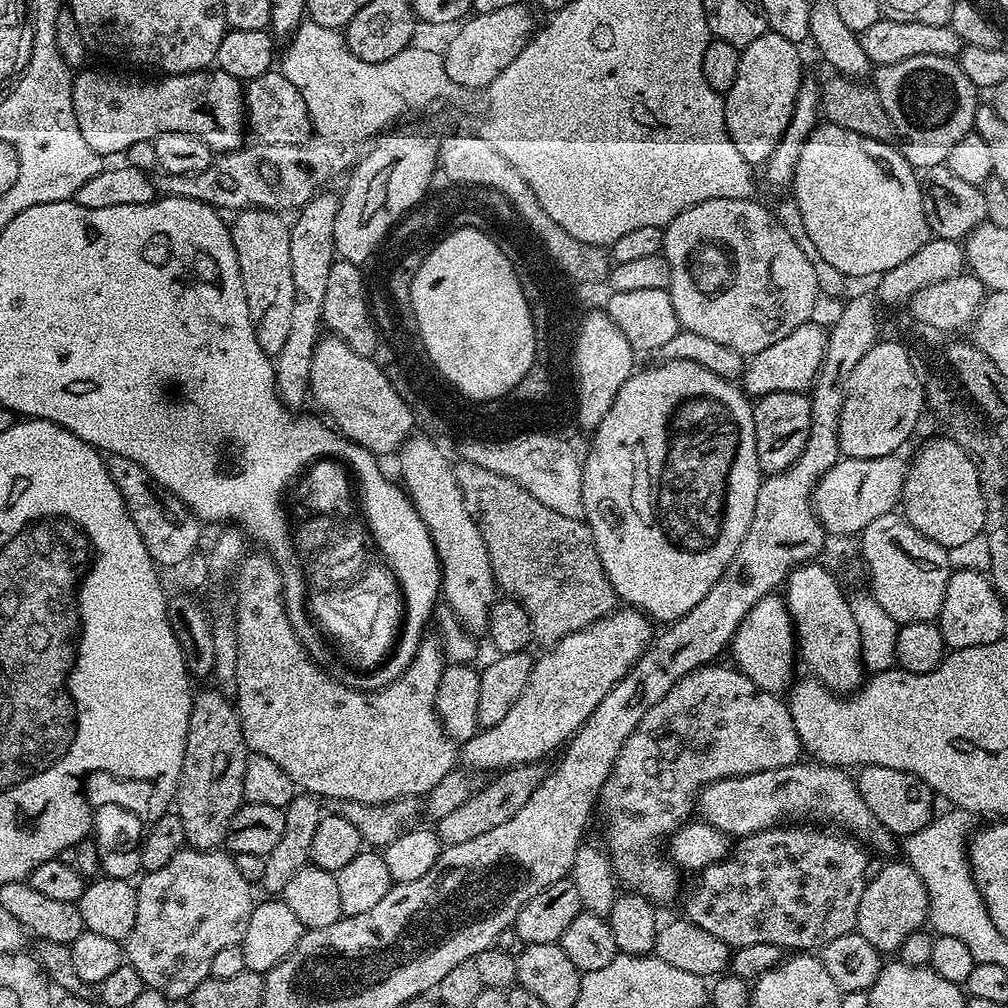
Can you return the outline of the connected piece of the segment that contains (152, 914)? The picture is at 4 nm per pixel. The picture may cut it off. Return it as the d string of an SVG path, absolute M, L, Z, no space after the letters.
M189 846L185 847L183 852L174 854L174 858L170 858L170 862L166 862L166 866L162 866L162 870L144 872L139 877L139 880L140 884L137 883L135 885L138 914L134 914L134 930L130 930L126 941L127 963L131 964L134 970L138 970L138 974L142 974L147 987L158 990L163 996L168 997L169 1000L182 1000L191 997L193 990L210 976L210 958L214 958L214 954L220 953L226 946L244 943L246 926L250 922L250 914L254 907L254 899L252 900L253 885L248 884L246 878L242 878L242 874L238 874L238 866L234 866L231 855L225 854L220 850L197 851Z

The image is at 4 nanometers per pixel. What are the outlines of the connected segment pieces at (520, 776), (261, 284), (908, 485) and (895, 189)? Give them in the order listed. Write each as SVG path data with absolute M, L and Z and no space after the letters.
M540 762L518 764L493 775L493 780L489 784L487 781L474 795L466 798L466 802L462 802L462 806L457 806L451 814L446 814L446 818L435 821L434 831L439 836L441 845L470 842L470 838L478 838L481 834L494 830L494 826L502 826L502 822L510 822L510 818L514 818L514 814L518 814L518 810L522 810L522 806L526 806L526 802L530 802L530 794L534 794L534 790L538 790L538 786L544 781L546 768L543 768L542 765L544 764Z
M241 208L235 213L236 216L230 220L230 231L234 242L234 254L238 254L238 270L242 270L242 290L246 290L246 306L250 306L250 318L254 326L254 334L258 338L258 346L270 358L276 358L286 342L286 337L290 335L290 322L294 311L294 269L290 267L290 234L292 233L289 221L279 212L272 212L269 208Z
M947 439L932 440L916 457L911 457L904 478L904 488L900 491L900 504L904 519L910 526L914 526L914 530L938 542L943 548L952 549L965 545L966 542L970 542L970 538L981 535L985 531L988 511L982 486L978 482L978 470L974 470L974 462L968 457L968 451L961 444L957 444L955 439Z
M821 123L808 135L808 141L798 154L791 192L800 211L799 223L806 234L810 234L826 262L830 262L830 266L837 268L845 278L879 277L894 270L894 266L902 266L910 254L917 252L930 239L921 181L899 147L854 134L854 130L846 130L837 124Z

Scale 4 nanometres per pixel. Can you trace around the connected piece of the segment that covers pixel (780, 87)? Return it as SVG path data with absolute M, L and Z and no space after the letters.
M767 32L742 49L738 62L738 79L723 97L726 130L738 146L738 154L749 166L763 166L778 146L782 134L790 126L796 99L806 73L800 65L800 51L782 34Z

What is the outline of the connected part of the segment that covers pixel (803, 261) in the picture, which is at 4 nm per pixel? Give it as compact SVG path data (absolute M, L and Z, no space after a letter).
M739 195L734 198L710 198L706 202L698 202L690 206L690 210L682 210L678 218L674 218L664 228L664 250L662 255L670 262L672 271L672 301L674 310L678 314L681 325L687 331L694 334L703 334L705 338L714 338L714 342L722 342L722 346L730 346L734 350L745 354L761 352L766 350L766 346L774 346L774 342L779 342L786 338L786 334L794 334L798 326L809 323L813 319L812 311L816 308L816 303L822 300L818 274L814 274L814 266L810 266L806 254L798 247L798 242L790 238L788 228L780 225L780 220L768 208L763 208L756 200L743 200Z

